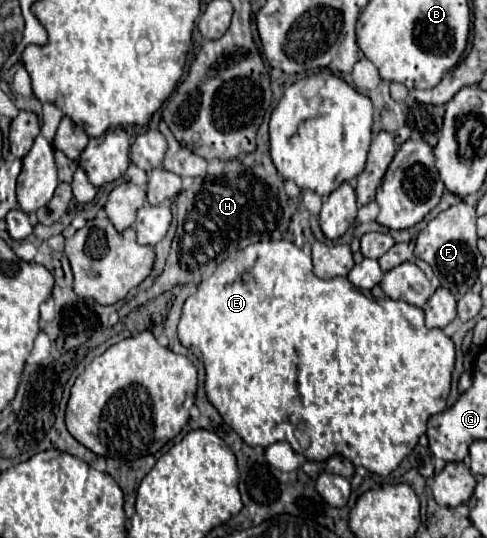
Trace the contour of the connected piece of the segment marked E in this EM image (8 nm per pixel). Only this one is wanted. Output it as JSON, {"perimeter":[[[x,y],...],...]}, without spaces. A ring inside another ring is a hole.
{"perimeter":[[[288,240],[280,242],[256,242],[246,246],[236,260],[224,262],[210,278],[198,284],[196,294],[192,294],[182,310],[182,318],[178,324],[178,338],[182,346],[192,350],[192,354],[204,362],[206,368],[206,394],[214,408],[220,412],[224,422],[234,428],[248,446],[262,446],[268,448],[274,442],[286,440],[286,416],[290,420],[292,430],[302,430],[310,436],[310,446],[302,450],[308,460],[324,462],[328,456],[342,454],[354,466],[364,466],[368,472],[388,476],[398,464],[412,452],[418,444],[418,438],[426,432],[426,422],[432,414],[444,412],[446,400],[450,394],[450,380],[456,362],[456,350],[452,338],[448,338],[440,328],[428,330],[424,326],[424,312],[412,304],[402,300],[384,299],[384,304],[376,302],[374,298],[364,294],[362,290],[354,288],[348,278],[332,278],[322,280],[316,278],[312,272],[312,260],[300,248],[296,248]]]}

